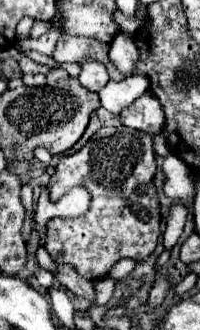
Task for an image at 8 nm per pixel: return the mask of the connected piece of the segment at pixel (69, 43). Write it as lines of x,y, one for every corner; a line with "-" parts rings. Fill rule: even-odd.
60,35
58,43
56,43
56,51
54,51
54,59
58,63
76,63
80,61
80,57
84,57
86,53
98,53
98,59
104,61
104,65
110,71
112,79
124,79
126,75
122,75
114,63
108,57
110,51
110,43
102,43
90,37
70,37
70,35

